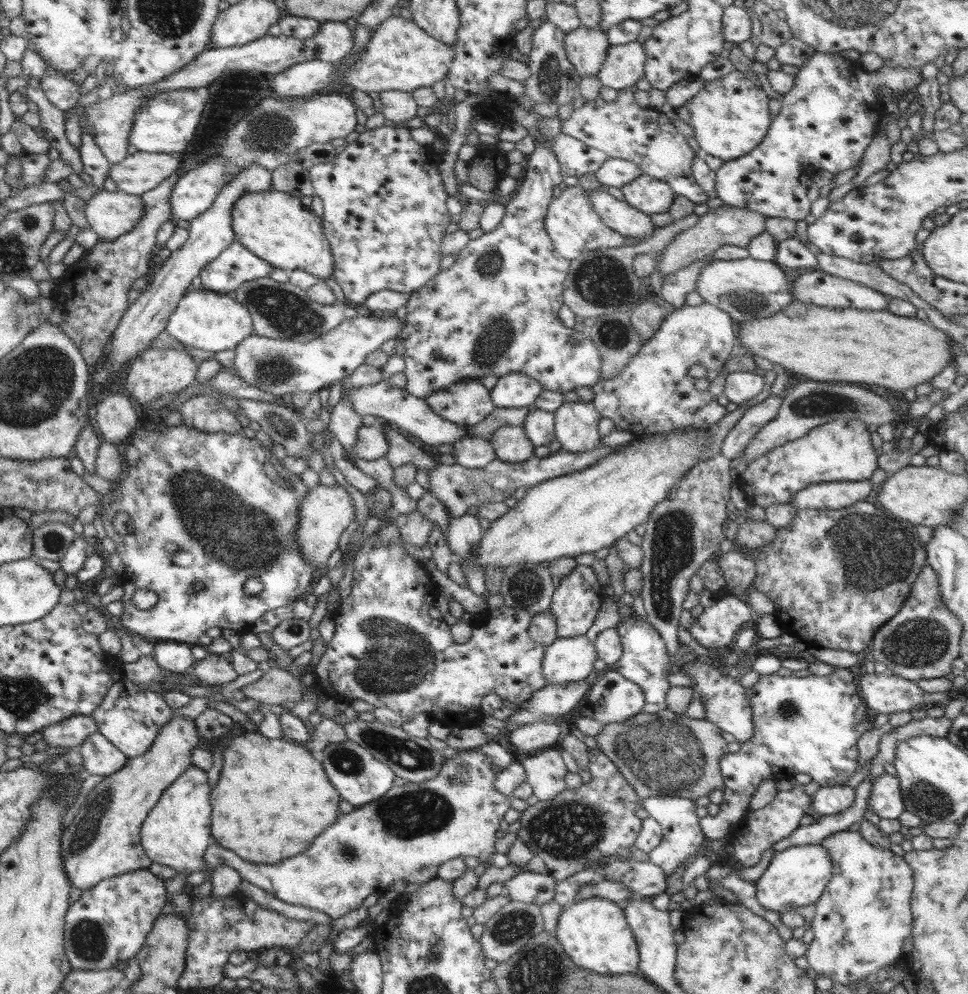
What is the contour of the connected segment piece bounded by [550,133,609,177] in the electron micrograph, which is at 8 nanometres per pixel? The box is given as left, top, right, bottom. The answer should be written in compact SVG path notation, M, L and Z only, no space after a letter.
M564 135L552 138L552 151L560 161L561 173L564 176L577 176L594 173L608 160L608 155L601 150L586 146L586 144Z

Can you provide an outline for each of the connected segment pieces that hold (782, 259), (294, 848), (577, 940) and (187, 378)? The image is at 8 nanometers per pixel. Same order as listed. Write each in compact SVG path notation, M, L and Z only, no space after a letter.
M788 238L777 243L776 259L773 262L794 273L801 268L814 269L817 266L815 257L800 240Z
M237 728L227 736L222 748L222 770L216 786L210 790L212 836L224 848L230 848L244 860L256 864L276 864L306 850L318 832L324 832L340 812L341 796L328 780L319 760L303 746L281 738L267 738L257 732Z
M600 898L575 900L570 907L562 910L558 918L555 938L565 954L574 964L598 972L598 974L639 973L639 951L632 931L628 928L624 911L614 902Z
M150 347L142 351L140 356L130 364L123 388L127 390L126 395L132 396L140 406L146 407L148 404L160 400L162 396L178 394L196 380L197 371L196 363L186 351Z

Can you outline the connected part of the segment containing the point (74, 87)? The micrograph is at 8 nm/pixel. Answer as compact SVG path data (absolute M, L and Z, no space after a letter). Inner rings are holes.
M62 74L44 75L41 88L48 102L62 112L73 108L80 98L80 84Z

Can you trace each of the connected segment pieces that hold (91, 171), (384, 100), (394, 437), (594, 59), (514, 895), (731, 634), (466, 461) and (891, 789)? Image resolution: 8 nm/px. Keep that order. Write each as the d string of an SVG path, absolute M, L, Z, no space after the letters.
M87 130L82 131L81 145L78 148L78 152L83 164L82 170L92 178L90 184L96 186L96 188L103 188L104 180L106 180L112 164L108 162L100 148L96 146L96 142L94 142Z
M382 91L380 101L384 118L396 124L406 124L417 116L418 104L409 92Z
M388 426L383 430L389 446L385 458L393 470L406 464L414 464L418 471L426 469L428 471L426 474L429 474L435 468L436 464L433 462L433 458L421 448L414 446L402 434Z
M579 27L565 34L568 61L581 77L596 76L600 72L610 46L607 35L597 29Z
M521 871L512 874L503 884L510 900L540 906L554 898L554 888L558 881L548 873Z
M729 594L726 598L715 600L712 606L706 606L706 608L704 608L701 616L693 618L688 632L690 632L692 638L694 638L700 646L704 646L709 650L732 647L736 634L738 634L745 625L752 623L752 612L742 595L735 597Z
M470 436L454 442L452 455L465 468L483 468L497 459L489 440Z
M884 773L874 780L868 810L880 818L898 818L905 811L898 777Z

